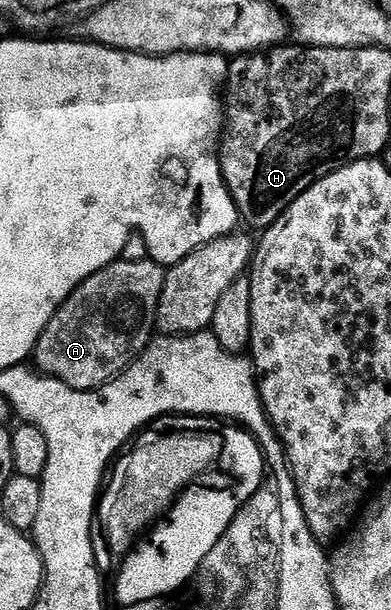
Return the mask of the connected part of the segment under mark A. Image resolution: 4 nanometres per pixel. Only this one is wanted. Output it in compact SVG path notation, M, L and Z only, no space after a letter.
M148 257L137 263L117 261L94 273L72 292L65 303L60 304L54 317L40 334L34 352L35 366L49 379L57 379L67 387L73 387L75 391L94 391L112 382L135 363L153 342L156 306L162 297L165 274L165 268L159 263L153 263Z

